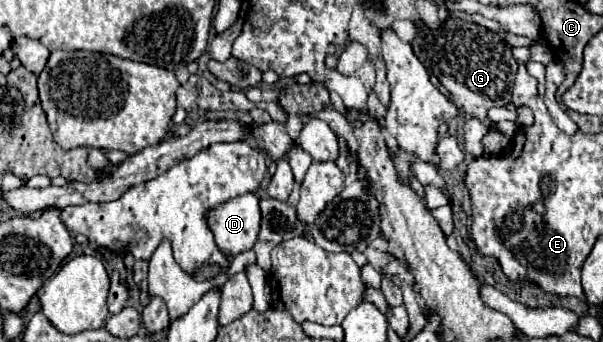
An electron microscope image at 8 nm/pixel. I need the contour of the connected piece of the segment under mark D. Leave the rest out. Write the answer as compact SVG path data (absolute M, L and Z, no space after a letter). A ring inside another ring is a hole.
M246 193L208 211L216 243L228 257L244 253L256 243L262 219L258 203L260 199L254 193Z

